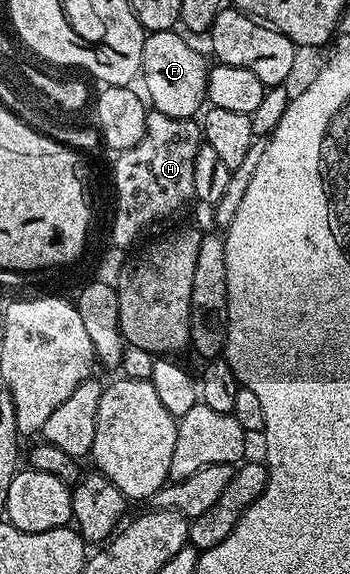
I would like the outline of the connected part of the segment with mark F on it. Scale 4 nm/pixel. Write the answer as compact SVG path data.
M175 29L154 30L145 37L140 65L142 82L144 78L143 93L152 110L175 118L195 119L201 113L200 105L203 107L208 97L210 62L187 42L189 39L183 33L176 33Z

